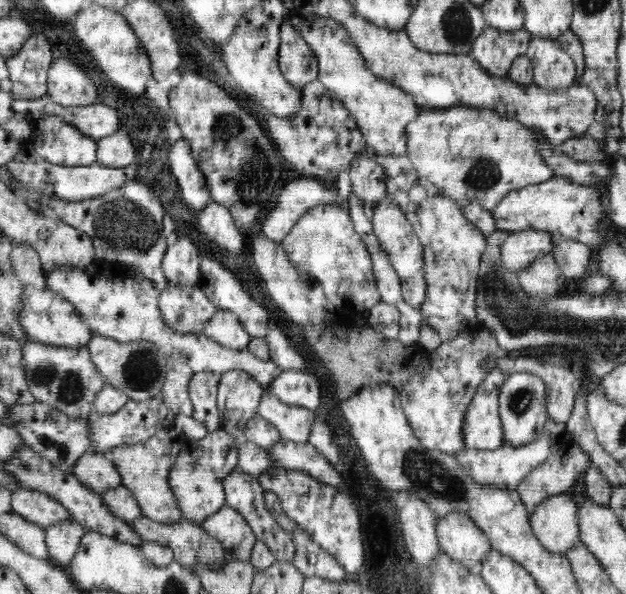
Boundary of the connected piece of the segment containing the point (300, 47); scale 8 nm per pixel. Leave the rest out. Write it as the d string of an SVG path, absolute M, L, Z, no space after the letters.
M285 21L281 26L278 55L281 72L293 86L305 88L318 78L315 53L290 21Z

